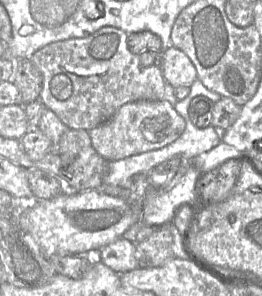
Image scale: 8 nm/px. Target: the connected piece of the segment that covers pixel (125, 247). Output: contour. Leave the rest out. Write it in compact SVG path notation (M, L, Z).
M120 237L102 247L94 260L99 260L116 273L122 274L139 268L134 253L135 243Z

